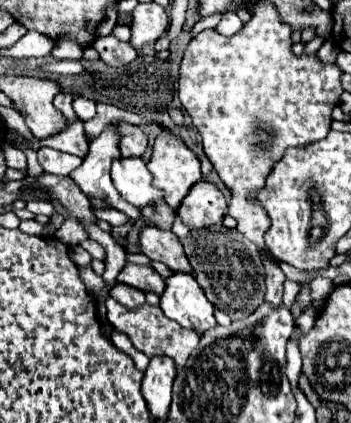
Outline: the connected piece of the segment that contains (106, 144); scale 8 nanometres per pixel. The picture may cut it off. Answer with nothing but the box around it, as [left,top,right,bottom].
[70,126,142,220]

